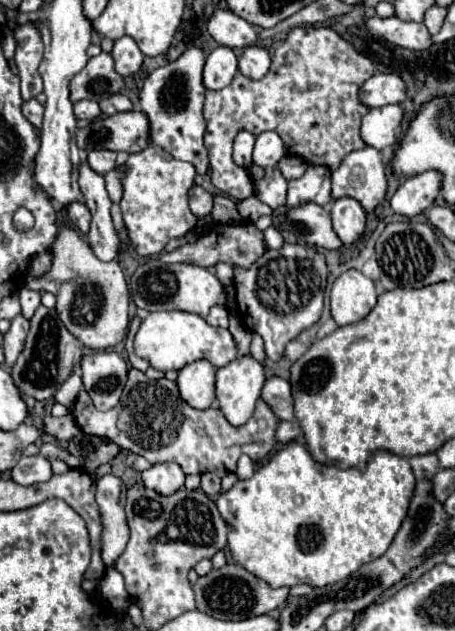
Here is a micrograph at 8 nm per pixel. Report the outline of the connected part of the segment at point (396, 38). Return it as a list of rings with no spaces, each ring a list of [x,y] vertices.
[[[396,16],[392,18],[370,18],[366,20],[366,28],[370,34],[388,40],[394,46],[402,46],[408,50],[428,50],[432,46],[430,34],[424,24],[404,22]]]

